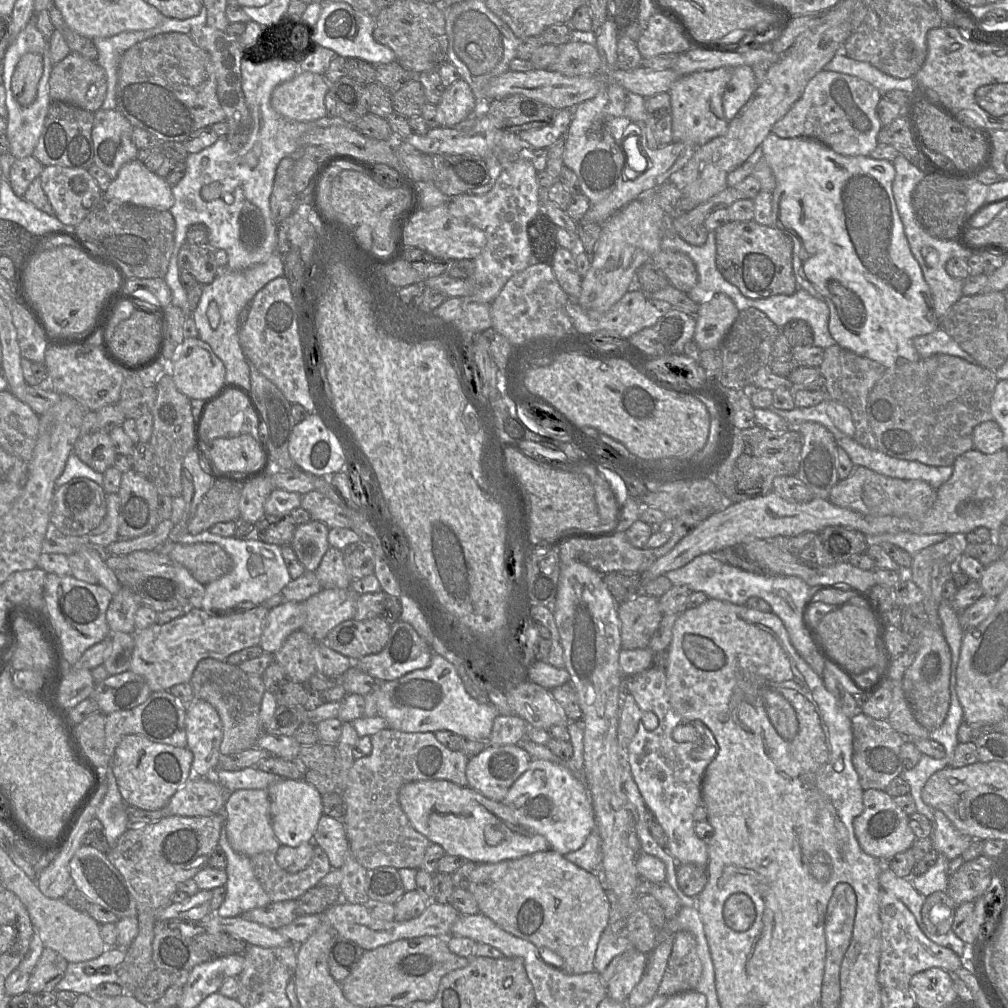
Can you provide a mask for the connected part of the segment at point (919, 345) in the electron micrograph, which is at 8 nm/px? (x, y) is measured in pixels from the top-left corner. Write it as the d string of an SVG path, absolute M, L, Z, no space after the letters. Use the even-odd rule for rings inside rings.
M942 328L932 333L917 336L913 345L920 358L928 358L936 354L948 354L975 364L975 359L965 352Z

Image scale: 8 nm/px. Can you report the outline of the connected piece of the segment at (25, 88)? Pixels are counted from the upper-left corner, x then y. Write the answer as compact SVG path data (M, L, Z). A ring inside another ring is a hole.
M27 53L20 58L11 82L14 99L19 105L29 106L34 102L42 74L43 55Z

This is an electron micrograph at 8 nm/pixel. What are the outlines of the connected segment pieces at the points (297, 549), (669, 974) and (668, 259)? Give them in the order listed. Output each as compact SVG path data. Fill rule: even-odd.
M313 519L296 526L290 546L306 571L314 572L320 565L330 547L328 532L326 524Z
M689 931L674 935L671 954L657 995L672 996L695 990L702 974L702 964L697 954L697 943Z
M659 250L650 260L659 269L669 284L683 293L688 293L698 282L694 262L684 253Z

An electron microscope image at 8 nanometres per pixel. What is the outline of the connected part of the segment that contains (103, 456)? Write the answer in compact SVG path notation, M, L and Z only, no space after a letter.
M101 431L80 435L73 445L73 453L85 465L101 474L113 466L116 456L108 433Z

